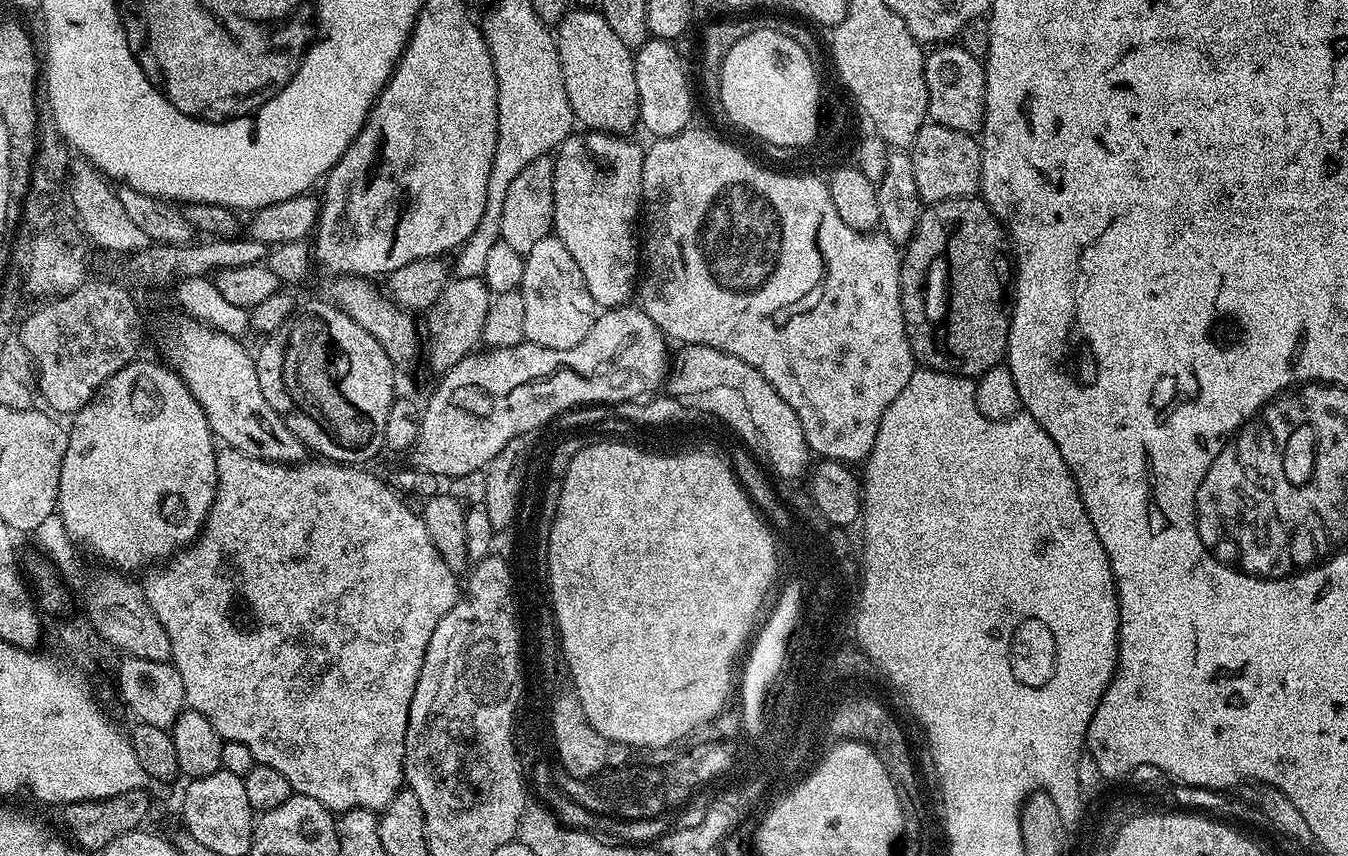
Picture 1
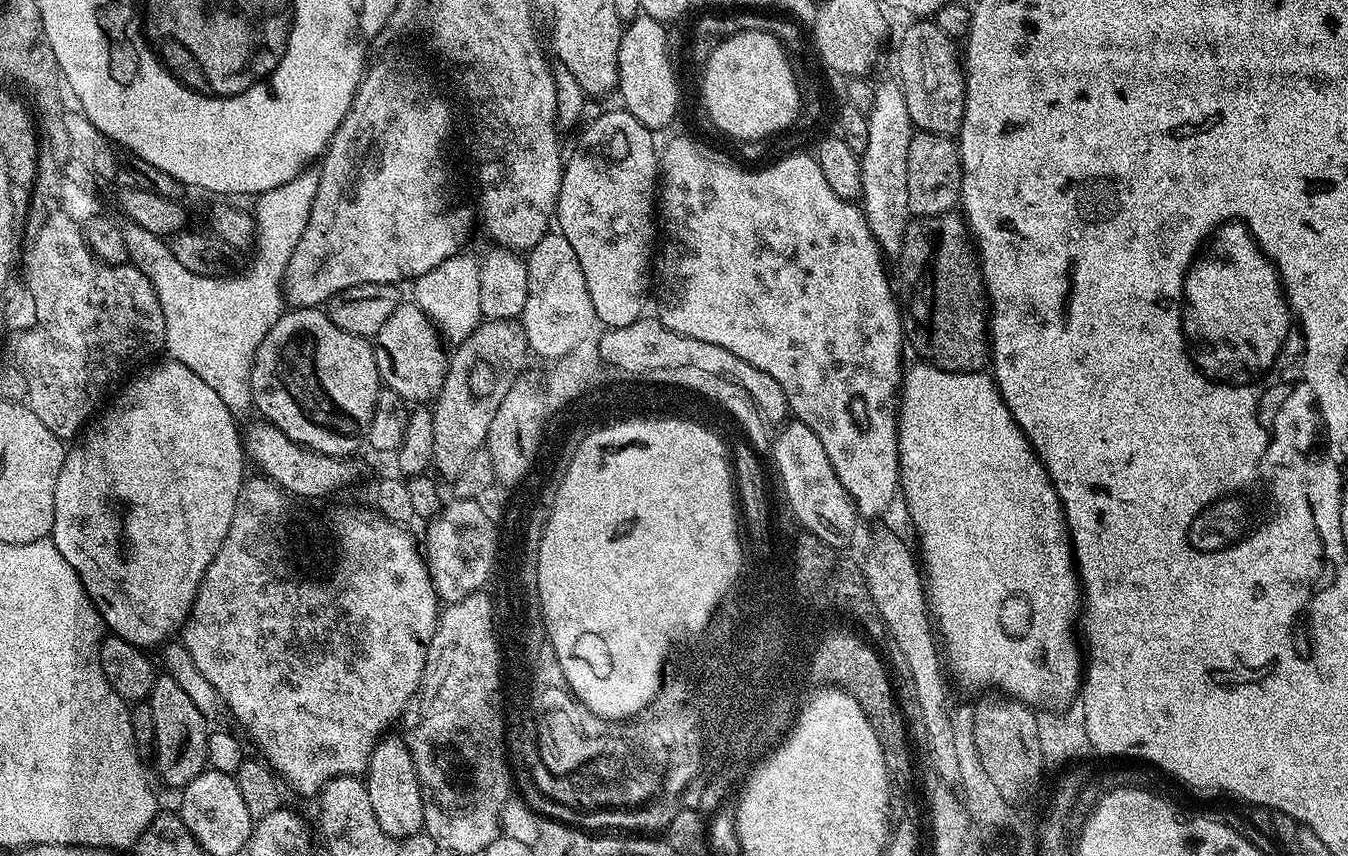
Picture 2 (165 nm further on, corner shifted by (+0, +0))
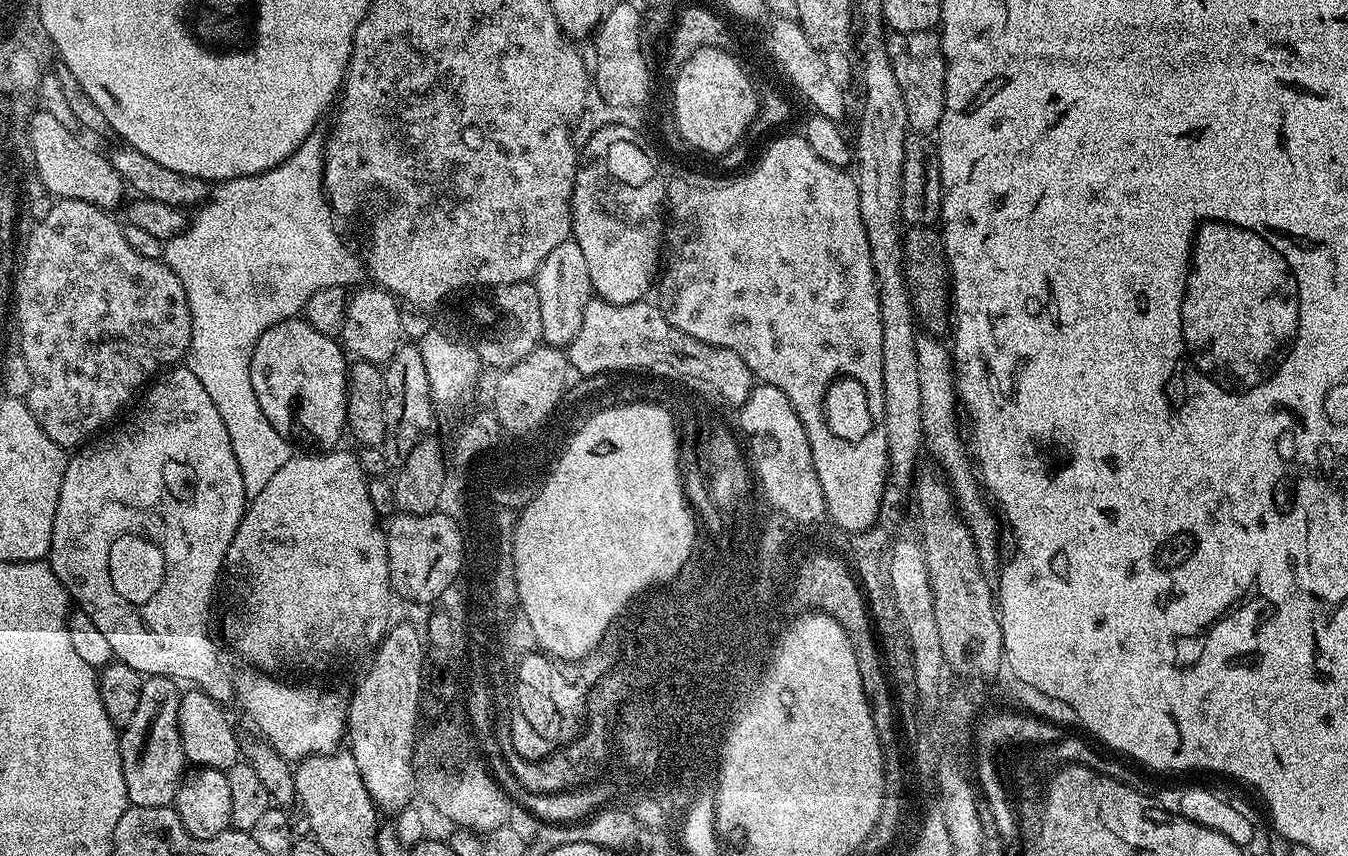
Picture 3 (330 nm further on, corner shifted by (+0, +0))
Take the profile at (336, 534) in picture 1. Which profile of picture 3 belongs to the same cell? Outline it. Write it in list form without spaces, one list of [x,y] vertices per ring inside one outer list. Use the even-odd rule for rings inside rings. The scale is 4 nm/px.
[[[255,670],[236,672],[236,700],[256,723],[259,735],[279,756],[289,762],[307,756],[325,756],[345,743],[348,730],[349,697],[340,692],[319,692],[308,684],[287,684],[287,679]],[[341,743],[341,744],[340,744]]]

